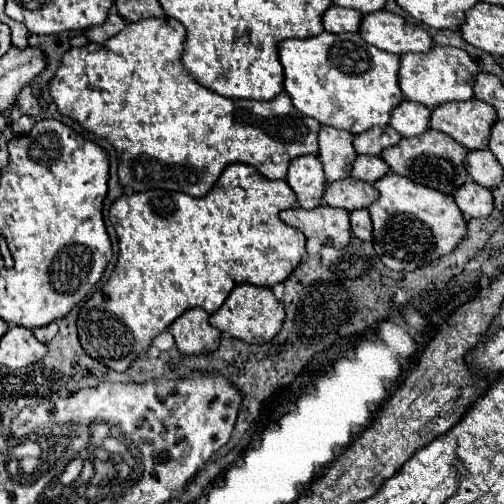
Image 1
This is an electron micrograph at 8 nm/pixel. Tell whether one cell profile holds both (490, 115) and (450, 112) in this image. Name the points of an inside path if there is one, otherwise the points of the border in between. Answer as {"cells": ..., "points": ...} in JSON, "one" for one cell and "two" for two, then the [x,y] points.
{"cells":"one","points":[[483,113],[463,119]]}

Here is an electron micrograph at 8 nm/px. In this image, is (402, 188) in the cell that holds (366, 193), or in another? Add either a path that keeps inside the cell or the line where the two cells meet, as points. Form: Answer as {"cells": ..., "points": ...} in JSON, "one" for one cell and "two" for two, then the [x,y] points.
{"cells":"two","points":[[368,208],[373,203],[375,203],[375,201],[379,198],[379,191],[377,191],[377,188],[374,186],[374,184]]}

